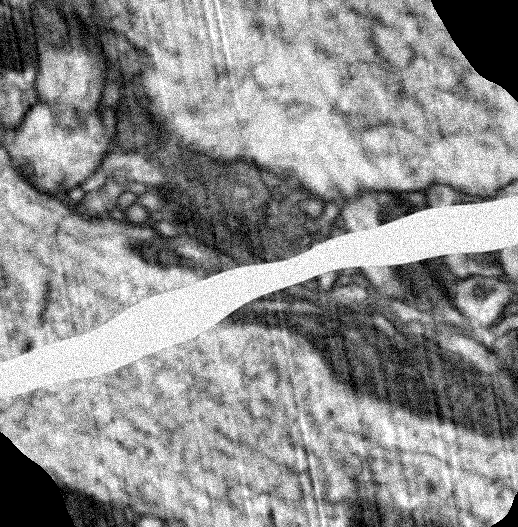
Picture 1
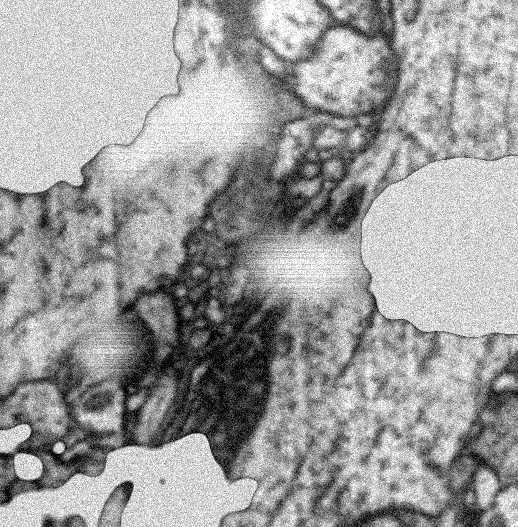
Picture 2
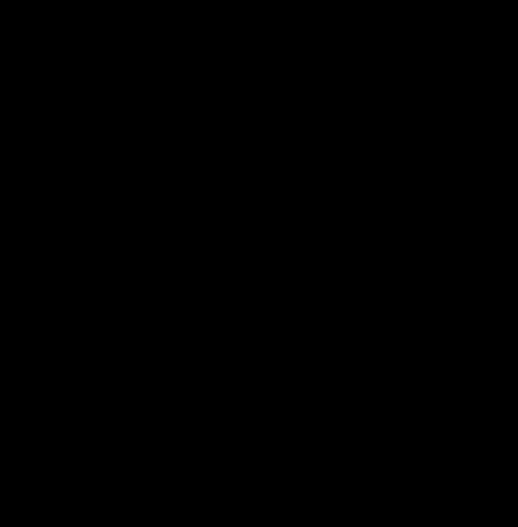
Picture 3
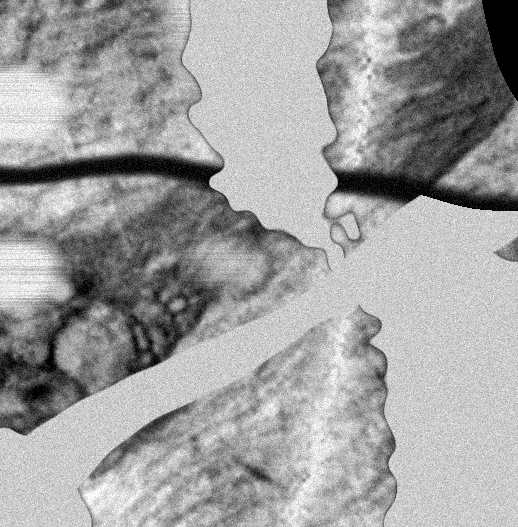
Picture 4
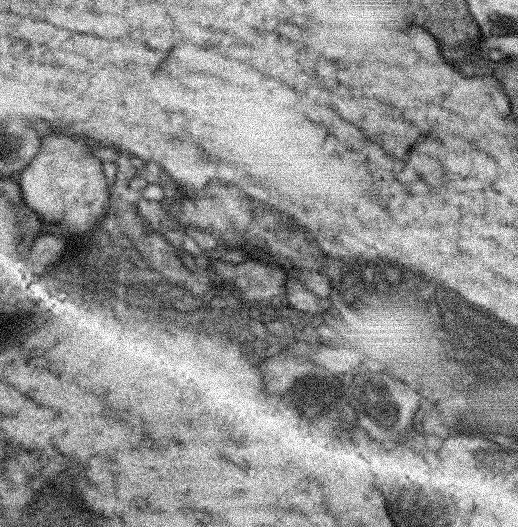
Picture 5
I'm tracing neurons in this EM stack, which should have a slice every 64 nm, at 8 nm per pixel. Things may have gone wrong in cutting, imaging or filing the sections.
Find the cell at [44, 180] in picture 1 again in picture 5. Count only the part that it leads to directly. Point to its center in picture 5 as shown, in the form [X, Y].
[65, 186]

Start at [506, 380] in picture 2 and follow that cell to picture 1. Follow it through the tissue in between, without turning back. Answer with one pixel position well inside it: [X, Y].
[148, 525]

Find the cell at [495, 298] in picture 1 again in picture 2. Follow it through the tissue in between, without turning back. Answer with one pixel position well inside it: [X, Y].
[101, 409]

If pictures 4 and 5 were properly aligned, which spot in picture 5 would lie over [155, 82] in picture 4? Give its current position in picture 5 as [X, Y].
[236, 466]

